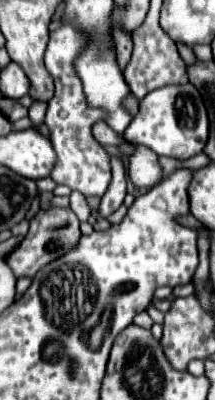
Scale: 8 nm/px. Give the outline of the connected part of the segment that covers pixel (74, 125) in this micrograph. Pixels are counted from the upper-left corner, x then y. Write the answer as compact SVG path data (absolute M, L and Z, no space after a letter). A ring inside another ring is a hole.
M61 26L51 32L51 40L45 52L45 66L55 80L55 96L49 100L45 126L51 134L51 144L57 152L57 166L51 172L51 178L57 184L65 184L71 190L79 190L83 196L103 196L111 182L111 166L107 150L95 140L91 128L95 122L107 118L105 110L93 108L87 104L81 80L73 70L73 62L91 46L89 40L81 34L81 30L73 30L73 26Z

